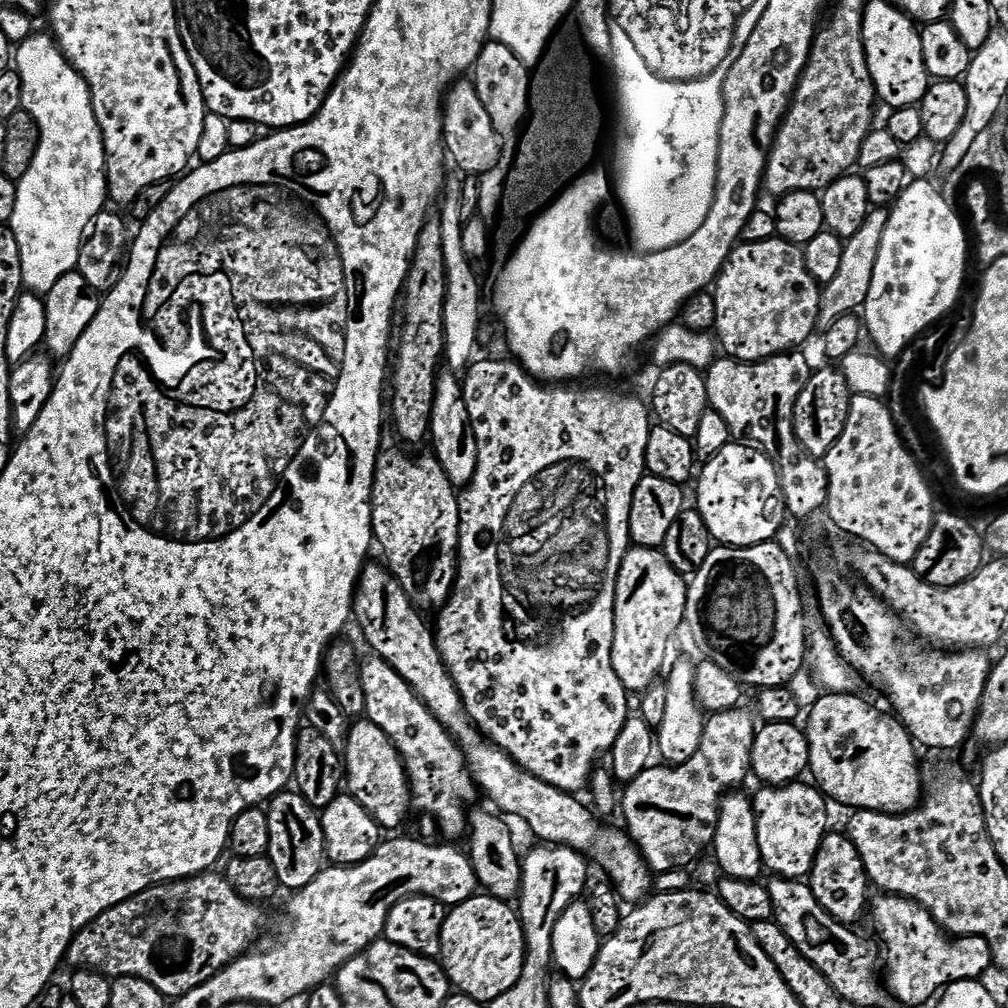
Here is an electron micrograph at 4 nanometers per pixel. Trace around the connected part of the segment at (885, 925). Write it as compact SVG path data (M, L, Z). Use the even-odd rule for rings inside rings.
M880 894L877 897L871 901L870 914L888 947L886 988L901 1005L924 1004L948 985L960 980L980 980L983 972L993 967L992 948L986 938L953 938L921 904L905 896Z

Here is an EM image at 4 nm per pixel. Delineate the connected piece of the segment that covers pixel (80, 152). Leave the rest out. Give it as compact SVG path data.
M33 34L15 45L14 71L21 78L23 111L28 112L29 118L36 123L40 141L36 144L36 153L33 154L24 177L19 177L10 230L18 242L24 275L23 287L33 293L47 294L54 282L58 282L58 278L77 271L79 250L85 232L95 216L105 211L109 199L108 157L104 154L104 133L100 131L89 81L83 80L80 73L73 69L51 35Z

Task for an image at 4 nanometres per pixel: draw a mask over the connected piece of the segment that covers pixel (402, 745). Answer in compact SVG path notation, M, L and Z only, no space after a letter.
M386 664L380 666L374 666L370 670L368 670L368 667L364 666L361 667L360 670L360 681L363 684L363 693L366 694L365 717L370 722L376 724L376 726L380 727L380 729L382 729L384 733L392 739L392 741L395 741L396 748L400 752L404 762L404 768L407 772L408 785L411 788L411 807L415 809L415 811L418 810L420 812L429 812L429 814L436 819L437 826L440 827L446 835L448 835L445 837L456 838L452 836L460 836L463 834L463 832L464 836L466 832L466 811L464 812L464 800L470 799L472 795L475 793L477 794L478 792L478 787L475 781L472 779L472 775L469 772L469 767L464 759L464 755L461 752L459 745L453 739L451 733L449 733L443 724L440 723L437 718L435 718L431 711L425 709L423 701L417 697L411 686L408 685L408 683L406 683L406 681L404 681L398 673L394 672L390 666Z

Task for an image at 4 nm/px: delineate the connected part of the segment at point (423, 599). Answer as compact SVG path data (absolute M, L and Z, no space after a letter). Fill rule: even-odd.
M404 450L398 454L381 451L376 457L376 473L372 483L372 535L378 548L384 551L383 559L388 571L395 576L402 590L406 590L416 608L439 610L447 604L456 587L460 559L460 497L435 455L407 454Z

